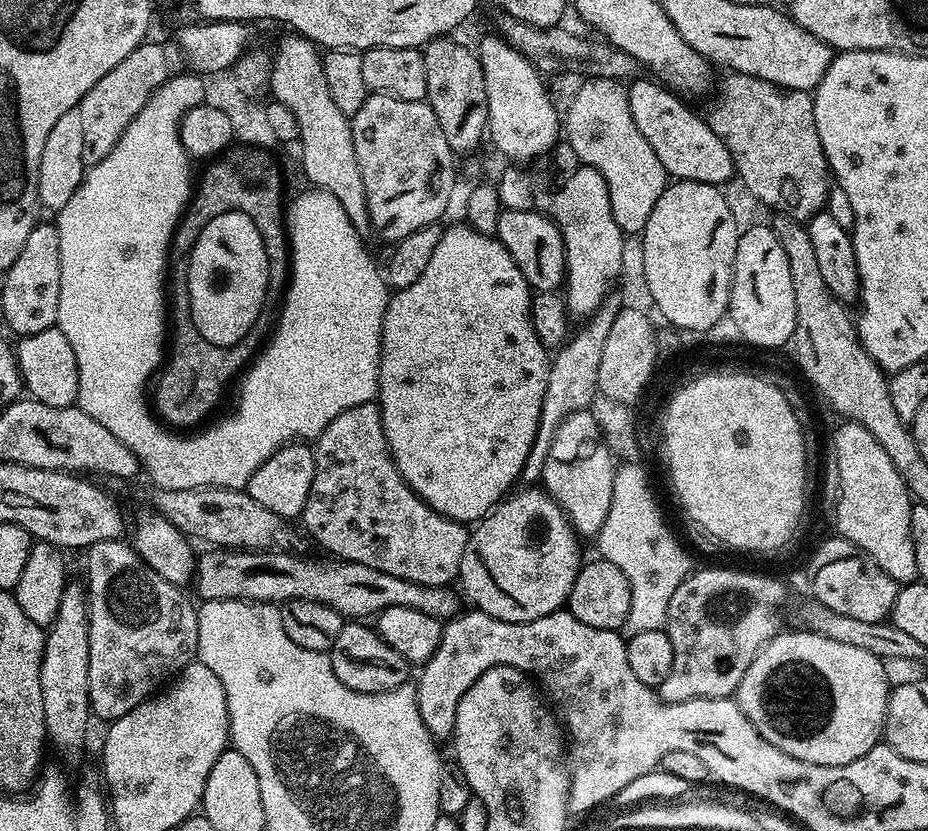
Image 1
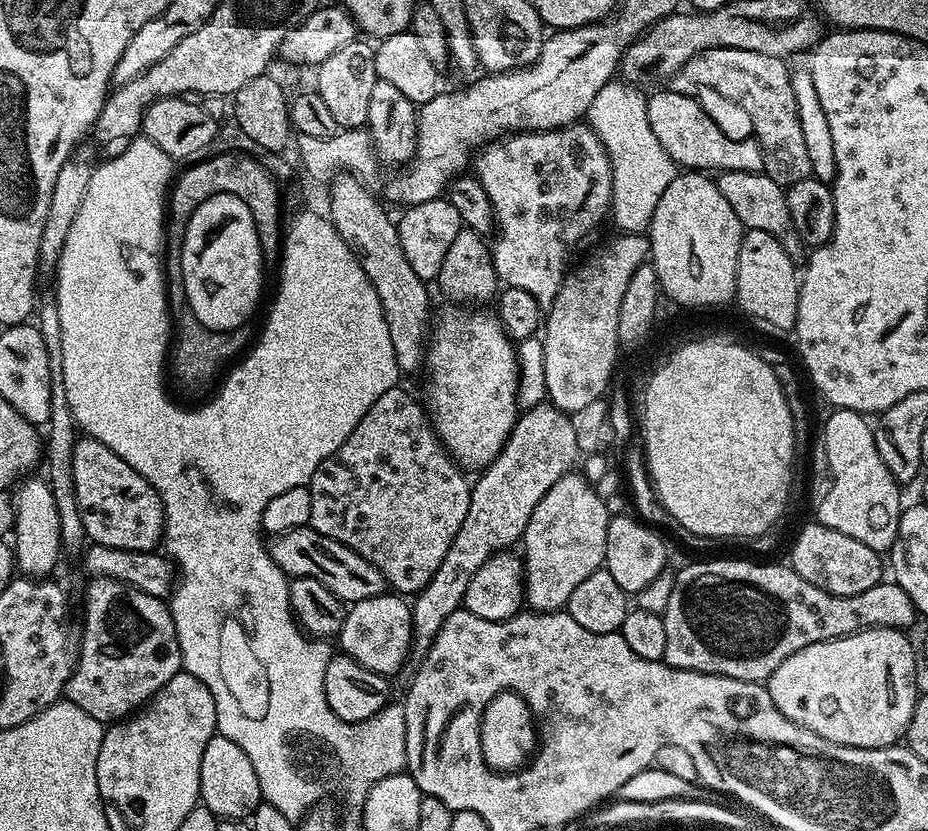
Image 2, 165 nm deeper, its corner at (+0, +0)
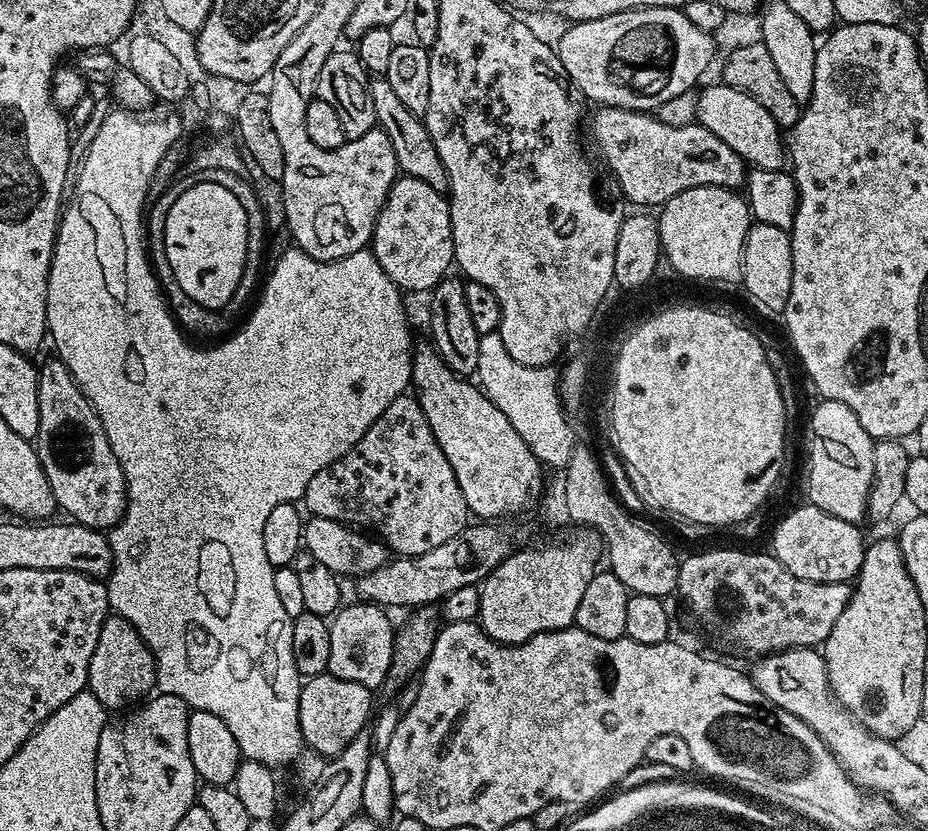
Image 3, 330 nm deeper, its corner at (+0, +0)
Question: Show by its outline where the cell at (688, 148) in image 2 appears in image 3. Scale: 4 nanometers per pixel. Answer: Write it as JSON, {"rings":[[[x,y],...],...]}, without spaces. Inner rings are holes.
{"rings":[[[723,82],[702,88],[696,97],[695,123],[710,130],[714,138],[722,138],[734,154],[743,158],[745,165],[771,172],[781,171],[786,164],[786,144],[782,139],[782,129],[774,122],[770,110],[766,110],[762,102],[750,98],[750,94]]]}

